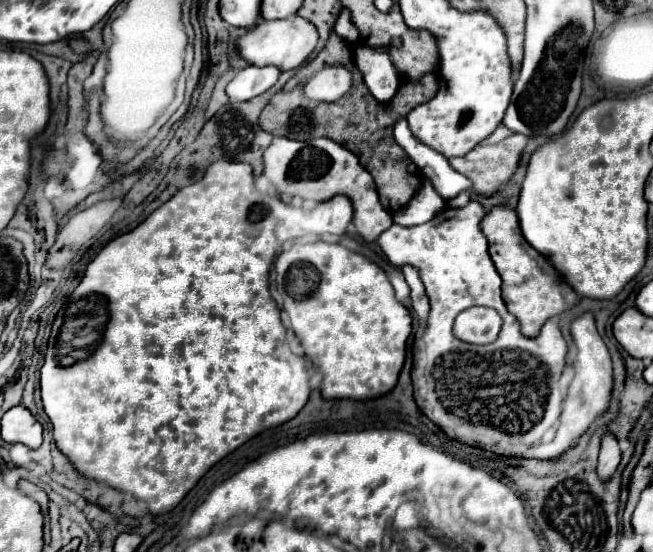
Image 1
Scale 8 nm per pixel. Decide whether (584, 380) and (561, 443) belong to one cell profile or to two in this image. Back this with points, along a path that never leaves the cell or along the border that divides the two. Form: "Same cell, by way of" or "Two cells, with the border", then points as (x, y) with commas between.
Same cell, by way of (583, 411)

